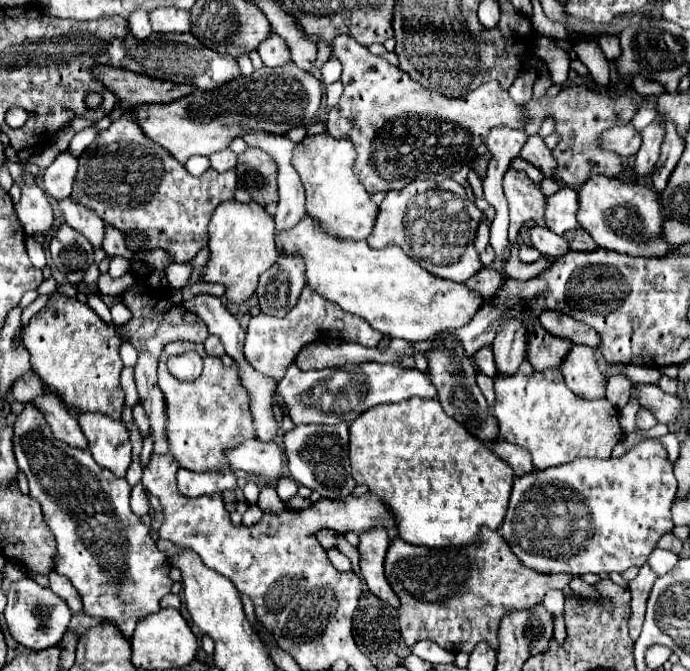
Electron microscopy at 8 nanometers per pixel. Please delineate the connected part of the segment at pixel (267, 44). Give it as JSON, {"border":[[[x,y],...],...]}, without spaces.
{"border":[[[271,35],[267,41],[263,41],[263,45],[259,45],[259,55],[267,67],[281,67],[291,61],[289,47],[279,35]]]}

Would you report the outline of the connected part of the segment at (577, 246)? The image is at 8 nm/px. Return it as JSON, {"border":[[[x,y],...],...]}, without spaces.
{"border":[[[577,231],[577,235],[571,239],[571,251],[593,251],[597,249],[595,241],[591,241],[591,237],[587,237],[587,231],[583,231],[583,235]]]}

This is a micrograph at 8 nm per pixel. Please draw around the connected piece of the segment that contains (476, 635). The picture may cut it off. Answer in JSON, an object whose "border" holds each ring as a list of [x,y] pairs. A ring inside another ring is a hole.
{"border":[[[489,529],[489,535],[481,535],[479,541],[473,541],[471,545],[459,545],[459,585],[457,585],[457,551],[439,551],[431,547],[417,547],[403,539],[395,539],[389,545],[387,561],[385,561],[385,573],[387,581],[395,589],[395,593],[401,599],[399,607],[399,627],[405,643],[411,647],[415,641],[431,639],[437,645],[441,645],[447,651],[459,653],[471,653],[473,647],[487,639],[493,647],[497,647],[497,629],[499,621],[505,613],[511,609],[531,607],[543,601],[545,593],[549,589],[565,589],[577,575],[553,575],[553,573],[539,573],[527,565],[523,565],[515,553],[511,551],[509,543],[497,533]]]}

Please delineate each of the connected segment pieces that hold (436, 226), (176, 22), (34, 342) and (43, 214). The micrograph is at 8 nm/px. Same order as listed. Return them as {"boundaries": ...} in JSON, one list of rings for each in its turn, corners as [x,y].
{"boundaries":[[[[413,181],[401,191],[387,193],[379,207],[379,217],[367,243],[373,249],[381,249],[389,243],[395,243],[411,259],[423,263],[429,273],[453,281],[467,281],[475,271],[483,267],[479,253],[473,245],[479,219],[481,211],[467,197],[465,187],[457,181]]],[[[165,7],[165,9],[151,11],[149,17],[151,17],[151,25],[153,25],[155,33],[187,33],[187,31],[191,31],[189,11]]],[[[53,293],[47,307],[39,311],[23,331],[23,347],[31,355],[31,369],[35,369],[35,373],[39,373],[39,377],[43,377],[47,385],[59,391],[65,405],[77,407],[79,411],[99,411],[119,421],[121,421],[121,409],[125,405],[125,393],[119,385],[119,375],[123,369],[119,347],[125,341],[127,339],[119,335],[113,325],[103,323],[91,307],[87,307],[75,297],[67,297],[61,293]]],[[[7,161],[7,169],[11,171],[15,183],[21,189],[21,201],[15,207],[19,221],[23,223],[25,233],[47,233],[53,223],[53,213],[51,213],[51,203],[47,193],[37,185],[29,185],[23,181],[23,167],[21,163]]]]}

